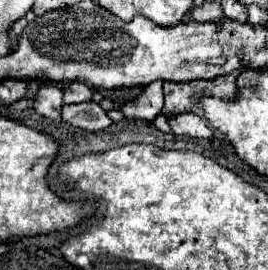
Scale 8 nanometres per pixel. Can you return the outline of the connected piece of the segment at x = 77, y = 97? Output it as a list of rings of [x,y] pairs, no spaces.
[[[72,82],[64,88],[64,104],[78,104],[86,102],[92,96],[92,88],[84,82]]]

